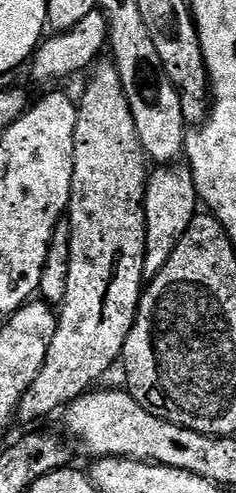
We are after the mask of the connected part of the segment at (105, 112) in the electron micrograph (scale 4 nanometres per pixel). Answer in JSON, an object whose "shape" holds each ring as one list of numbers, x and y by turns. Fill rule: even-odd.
{"shape":[[112,61,98,62,88,72,89,84,85,87,81,99,77,103,77,120,75,121,75,149,73,150,73,180,71,181,71,197,69,198,69,210,67,222,69,224,69,248,71,249,71,273,67,273,67,297,59,305,57,315,57,332,55,341,51,341,51,349,47,349,47,361,43,361,43,369,39,369,39,375,21,398,17,406,17,415,25,423,33,423,36,419,45,419,62,410,66,405,73,402,79,396,86,394,94,386,96,379,101,379,120,360,121,350,127,341,127,337,133,328,133,322,137,316,137,306,141,304,141,292,145,273,145,185,147,182,147,156,141,149,141,142,135,133,135,117,131,117,131,109,127,105,127,97,123,93,123,85,119,81,117,66]]}

